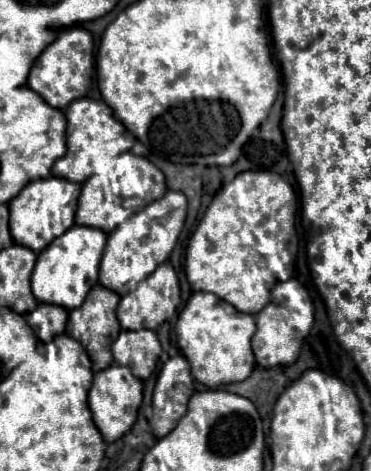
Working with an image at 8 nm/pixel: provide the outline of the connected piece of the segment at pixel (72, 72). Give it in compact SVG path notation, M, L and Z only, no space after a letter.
M73 26L73 28L65 28L55 42L51 42L41 56L37 58L37 62L33 64L31 72L29 72L29 88L35 90L39 96L43 96L43 100L59 110L65 110L73 100L83 98L85 92L89 90L91 78L93 78L95 66L93 66L93 36L89 34L89 30L81 28L81 26Z

